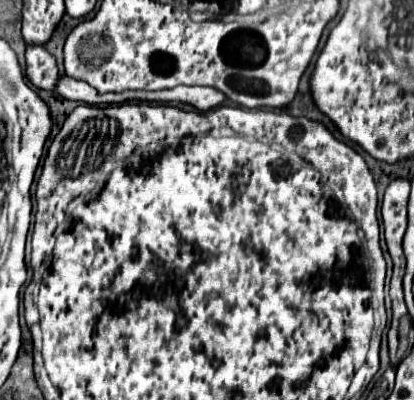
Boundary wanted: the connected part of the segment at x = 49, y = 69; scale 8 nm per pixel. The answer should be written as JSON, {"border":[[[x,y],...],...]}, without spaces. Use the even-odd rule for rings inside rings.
{"border":[[[38,45],[26,47],[26,75],[32,85],[46,91],[54,91],[60,77],[56,59],[44,47]]]}

